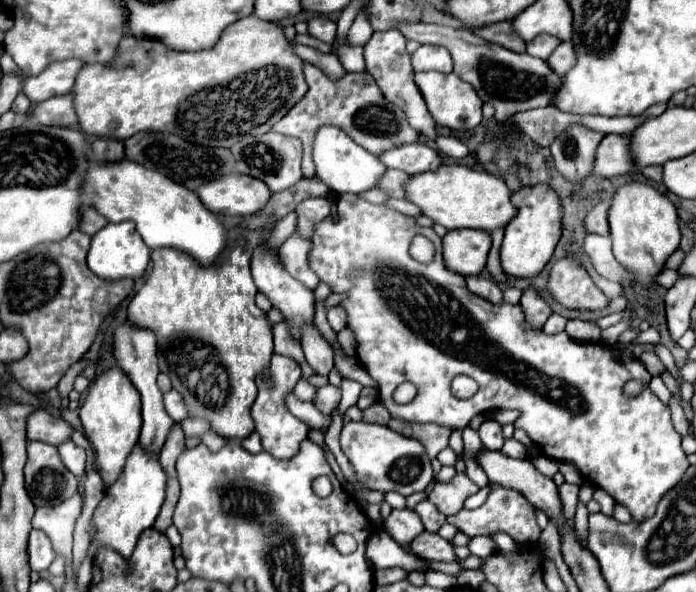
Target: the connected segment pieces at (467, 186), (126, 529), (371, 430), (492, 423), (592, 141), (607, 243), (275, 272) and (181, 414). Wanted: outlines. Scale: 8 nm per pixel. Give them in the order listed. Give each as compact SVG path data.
M441 165L437 171L427 171L415 175L407 185L407 201L423 209L427 217L445 229L479 229L495 231L505 227L517 213L517 207L511 203L513 191L505 185L503 179L487 173L485 169L471 169L465 165Z
M137 443L125 461L123 473L113 485L107 487L105 497L101 499L101 503L93 513L95 527L97 527L97 541L91 553L95 555L99 547L107 545L128 560L135 549L139 533L149 529L155 523L159 509L165 501L165 489L167 489L167 473L161 471L159 457L155 453L147 453L143 445Z
M349 421L341 429L339 443L341 443L343 453L349 455L349 449L351 449L349 463L353 465L357 479L373 491L381 491L381 493L395 491L407 497L411 493L425 491L425 487L433 479L431 461L425 455L423 445L415 439L395 433L389 427L375 425L375 423L363 423L363 421Z
M485 419L479 427L479 437L485 445L485 449L493 449L499 451L503 447L503 433L501 433L501 425L495 419Z
M571 125L551 145L551 155L559 173L571 181L581 181L591 173L595 149L603 135L585 125Z
M589 233L583 239L583 249L591 257L591 261L593 261L599 275L603 275L611 281L631 279L627 275L627 271L615 261L615 257L611 253L611 237L601 237L601 235Z
M265 245L255 251L251 259L251 271L253 271L253 281L257 289L271 301L273 309L279 309L283 315L283 321L287 323L289 337L297 343L301 343L301 325L313 325L315 317L315 301L313 301L313 291L303 287L299 281L295 281L279 263L277 253L267 253Z
M171 389L171 391L165 395L165 411L167 411L167 415L169 415L173 421L177 421L177 423L181 423L183 419L189 417L187 405L183 405L183 395L177 393L175 389Z

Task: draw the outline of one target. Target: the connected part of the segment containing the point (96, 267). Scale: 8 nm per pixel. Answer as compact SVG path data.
M131 221L107 223L91 239L87 265L95 275L99 275L103 279L121 279L121 277L137 279L137 277L141 277L145 273L145 269L149 265L149 247L139 237L139 233L135 229L135 223L131 223Z

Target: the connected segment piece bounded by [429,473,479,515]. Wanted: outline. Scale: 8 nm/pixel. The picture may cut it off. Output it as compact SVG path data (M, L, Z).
M457 473L447 483L437 481L433 491L429 493L429 501L443 515L455 515L457 513L457 503L463 503L469 495L473 495L477 491L479 491L479 487L465 473Z

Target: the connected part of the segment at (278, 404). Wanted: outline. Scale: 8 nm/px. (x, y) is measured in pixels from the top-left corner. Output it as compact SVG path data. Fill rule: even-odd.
M273 355L271 363L267 367L267 375L269 375L269 385L265 385L263 381L259 381L259 395L251 407L251 415L255 421L255 431L261 435L261 445L263 451L267 451L269 455L277 457L277 459L289 459L297 453L299 443L307 437L309 427L299 421L297 417L293 417L285 405L285 397L293 391L293 387L297 385L297 381L301 379L301 369L299 365L289 359L289 357L281 357L281 355Z

